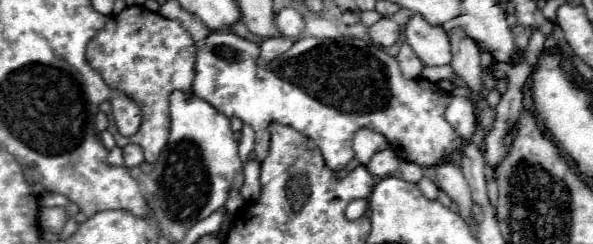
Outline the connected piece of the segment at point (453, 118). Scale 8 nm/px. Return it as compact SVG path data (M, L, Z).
M454 96L450 106L446 108L446 120L458 132L462 140L470 140L478 128L474 104L466 96Z

